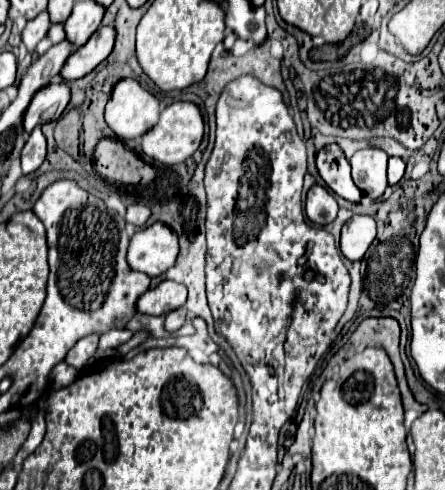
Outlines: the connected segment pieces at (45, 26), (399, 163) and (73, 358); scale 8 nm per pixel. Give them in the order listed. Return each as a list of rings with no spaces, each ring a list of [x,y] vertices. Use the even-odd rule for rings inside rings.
[[[42,11],[36,19],[28,21],[28,25],[24,27],[22,31],[22,43],[28,47],[28,51],[34,51],[38,41],[46,37],[48,29],[50,29],[50,17],[48,17],[48,11]]]
[[[400,157],[388,159],[388,181],[390,181],[390,185],[396,185],[402,179],[404,169],[406,169],[406,163]]]
[[[90,333],[88,337],[82,337],[82,339],[68,351],[68,355],[66,355],[64,361],[80,371],[80,369],[86,365],[86,361],[96,353],[96,349],[98,349],[98,339],[100,339],[98,333]]]

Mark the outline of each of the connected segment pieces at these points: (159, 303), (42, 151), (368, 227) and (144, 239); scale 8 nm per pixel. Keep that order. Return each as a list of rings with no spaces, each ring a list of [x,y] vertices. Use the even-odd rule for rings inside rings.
[[[164,279],[160,281],[154,289],[148,289],[138,301],[136,301],[136,311],[144,315],[164,315],[170,313],[186,303],[186,287]]]
[[[36,127],[30,133],[30,139],[22,149],[22,173],[28,175],[28,173],[36,171],[44,163],[44,157],[46,157],[46,139],[44,139],[40,127]]]
[[[354,215],[342,227],[340,249],[350,261],[360,261],[376,237],[376,221],[368,215]]]
[[[154,223],[130,239],[128,265],[134,271],[142,271],[150,277],[158,277],[168,271],[178,257],[176,233],[164,223]]]

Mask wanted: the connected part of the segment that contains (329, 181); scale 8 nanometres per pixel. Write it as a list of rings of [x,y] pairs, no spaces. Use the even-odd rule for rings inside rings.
[[[336,143],[324,145],[316,153],[316,167],[318,167],[320,177],[326,181],[326,185],[336,195],[340,195],[352,203],[358,203],[362,199],[360,189],[354,185],[354,181],[350,177],[350,163]]]

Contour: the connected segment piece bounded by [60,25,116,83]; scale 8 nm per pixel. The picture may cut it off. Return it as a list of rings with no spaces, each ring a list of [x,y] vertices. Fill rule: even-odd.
[[[100,25],[96,29],[96,33],[92,33],[92,37],[80,49],[72,51],[72,55],[64,63],[64,69],[60,71],[62,81],[70,83],[76,79],[82,79],[96,65],[100,65],[110,55],[110,51],[114,47],[114,37],[116,37],[114,27]]]

